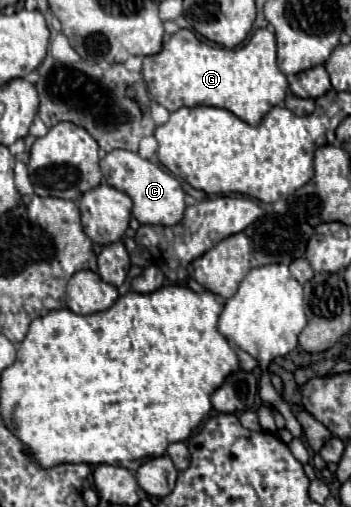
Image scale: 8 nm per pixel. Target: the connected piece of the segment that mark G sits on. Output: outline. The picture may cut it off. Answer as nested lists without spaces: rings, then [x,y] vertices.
[[[179,29],[175,35],[169,37],[169,41],[163,43],[161,53],[143,59],[143,79],[147,83],[149,93],[167,111],[177,111],[181,107],[195,107],[195,105],[213,105],[231,111],[249,125],[259,125],[261,119],[271,111],[271,107],[281,105],[285,101],[289,87],[287,77],[277,67],[277,41],[269,29],[257,29],[245,45],[235,49],[203,43],[195,37],[193,31]]]

